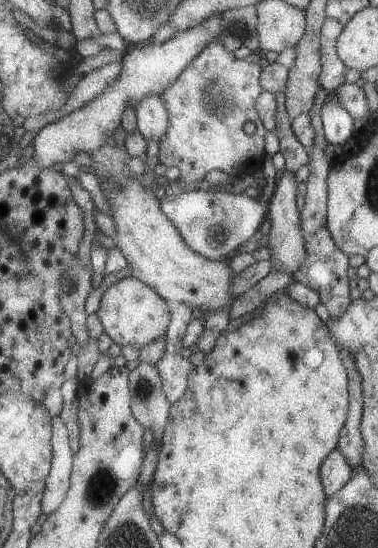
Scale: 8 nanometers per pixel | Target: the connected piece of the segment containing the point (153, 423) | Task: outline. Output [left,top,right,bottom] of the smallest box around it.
[130,363,172,448]

